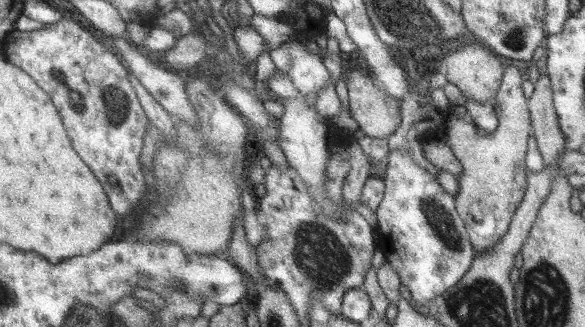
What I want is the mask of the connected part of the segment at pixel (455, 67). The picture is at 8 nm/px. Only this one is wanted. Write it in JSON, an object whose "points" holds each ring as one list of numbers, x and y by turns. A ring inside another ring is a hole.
{"points":[[479,41,462,45,457,51,447,53,442,63,442,71,450,83,454,83,468,99,481,103,494,103,498,88,500,88,505,71,505,63]]}

